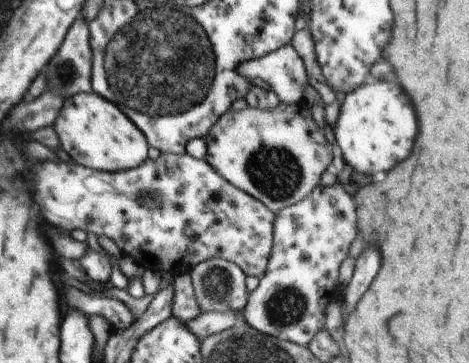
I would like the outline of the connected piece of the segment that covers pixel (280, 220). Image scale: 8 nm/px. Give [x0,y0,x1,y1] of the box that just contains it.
[243,182,358,346]

